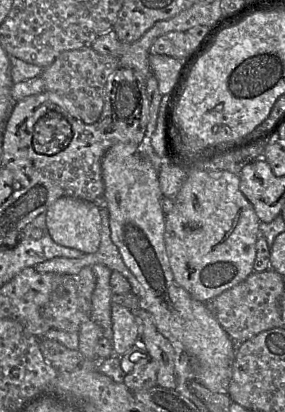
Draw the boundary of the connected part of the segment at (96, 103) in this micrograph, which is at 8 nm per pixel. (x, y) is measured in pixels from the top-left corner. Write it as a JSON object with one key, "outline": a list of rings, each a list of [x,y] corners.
{"outline":[[[84,47],[62,52],[51,65],[43,68],[41,78],[49,98],[85,124],[93,124],[103,111],[107,81],[120,66],[116,58]]]}

